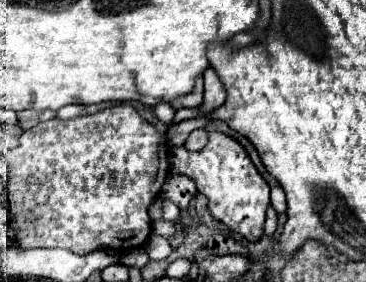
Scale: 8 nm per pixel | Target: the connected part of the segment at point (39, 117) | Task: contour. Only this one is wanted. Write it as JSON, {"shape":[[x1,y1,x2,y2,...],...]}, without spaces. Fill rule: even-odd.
{"shape":[[25,110,25,112,17,112,19,114,19,126,23,130,29,130,33,128,35,124,43,122,43,120,51,120,55,116,55,112,51,110,45,110,45,112,35,112,35,110]]}

